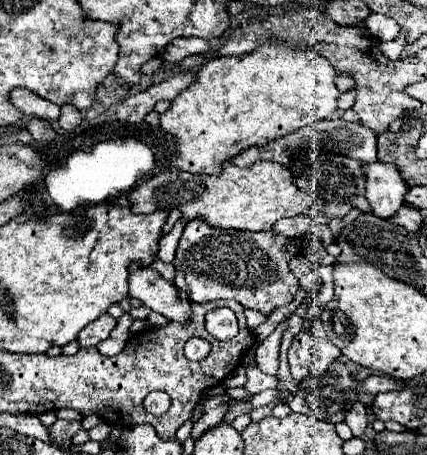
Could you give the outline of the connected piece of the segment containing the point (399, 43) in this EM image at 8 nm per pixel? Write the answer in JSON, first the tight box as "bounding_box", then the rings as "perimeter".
{"bounding_box":[384,29,408,59],"perimeter":[[[402,29],[394,41],[390,41],[390,43],[384,45],[384,55],[390,57],[390,59],[400,59],[402,57],[402,51],[406,47],[406,39],[408,39],[406,37],[406,31]]]}

